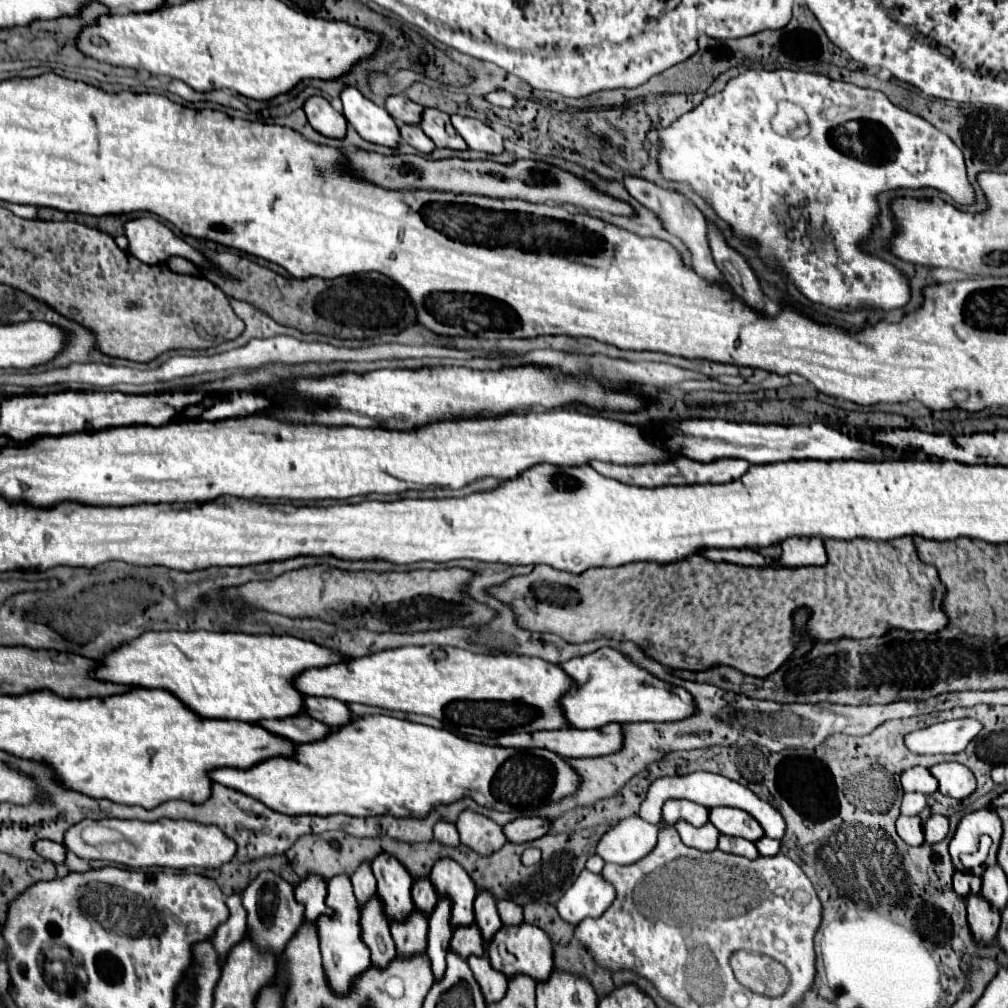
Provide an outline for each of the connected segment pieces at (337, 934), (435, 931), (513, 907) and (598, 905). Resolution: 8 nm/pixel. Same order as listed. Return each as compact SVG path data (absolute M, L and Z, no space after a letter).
M336 875L328 881L326 905L328 911L316 921L324 971L328 971L328 983L332 983L332 987L348 987L348 979L352 979L352 975L358 975L370 967L370 951L360 935L360 903L354 897L348 875Z
M440 897L432 915L430 915L430 929L428 929L428 957L432 961L434 979L444 975L444 959L452 939L452 925L450 925L450 909L452 901L448 897Z
M498 901L498 911L500 911L500 919L504 925L516 925L516 923L522 923L522 907L516 905L514 901Z
M584 869L566 895L558 901L558 913L568 923L580 923L586 917L600 917L616 899L616 889L602 877Z

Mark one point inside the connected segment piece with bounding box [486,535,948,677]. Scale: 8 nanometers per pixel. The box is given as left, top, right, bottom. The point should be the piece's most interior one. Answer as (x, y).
(692, 614)

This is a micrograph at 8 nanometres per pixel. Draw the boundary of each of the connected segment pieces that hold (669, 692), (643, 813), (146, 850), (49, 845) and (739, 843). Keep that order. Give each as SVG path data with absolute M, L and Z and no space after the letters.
M602 647L590 655L574 657L570 661L558 663L558 667L574 681L574 685L560 699L564 719L572 729L596 729L608 723L666 723L696 713L688 691L648 675L648 671L632 665L626 655L612 647Z
M688 773L688 775L682 775L682 777L660 777L656 779L656 783L650 785L648 789L648 797L644 799L642 803L642 809L640 809L640 817L648 823L654 823L658 825L660 823L660 811L662 811L662 805L668 801L668 799L690 799L694 803L700 803L704 807L720 807L720 805L728 805L728 807L738 807L738 809L744 809L748 811L752 817L756 817L766 835L772 837L772 839L782 839L784 837L784 831L786 831L786 823L784 823L784 817L780 815L780 811L770 805L768 801L760 799L756 793L752 793L748 787L736 783L736 781L730 781L728 777L724 775L716 775L716 773Z
M84 819L72 825L64 835L64 845L82 859L104 859L114 861L132 869L140 867L172 867L172 869L188 869L188 867L202 867L202 869L218 869L224 863L230 863L236 855L236 843L222 833L216 825L202 825L188 819L160 819L154 823L142 821L122 821L114 819L114 829L122 835L118 843L102 843L90 845L82 839L82 829L94 825L92 819Z
M40 841L40 843L34 845L34 849L36 849L38 855L42 855L44 859L48 859L48 861L52 861L56 865L64 863L66 853L68 853L68 849L62 843L54 843L54 841Z
M720 835L718 839L718 849L722 851L728 851L728 853L734 853L734 855L742 855L742 857L748 857L748 859L756 859L760 853L756 849L756 845L748 839L742 839L742 837L728 837L728 835Z

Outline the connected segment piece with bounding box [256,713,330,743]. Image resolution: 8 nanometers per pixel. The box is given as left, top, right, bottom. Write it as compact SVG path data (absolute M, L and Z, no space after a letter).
M304 713L296 717L286 717L286 719L262 719L256 725L260 725L272 735L278 735L294 743L318 741L324 737L324 733L330 733L330 727L324 727L324 723L316 719L308 719Z

